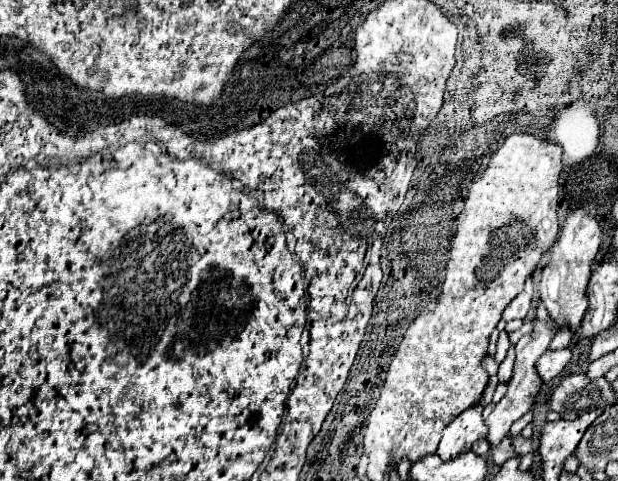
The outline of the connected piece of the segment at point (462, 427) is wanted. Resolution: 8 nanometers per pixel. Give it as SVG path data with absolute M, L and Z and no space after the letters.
M473 405L445 427L437 449L437 455L443 461L451 461L463 451L471 451L471 445L487 435L487 425L481 419L481 411L483 405Z

